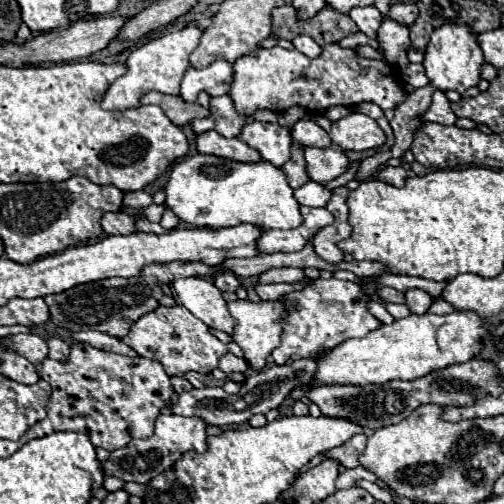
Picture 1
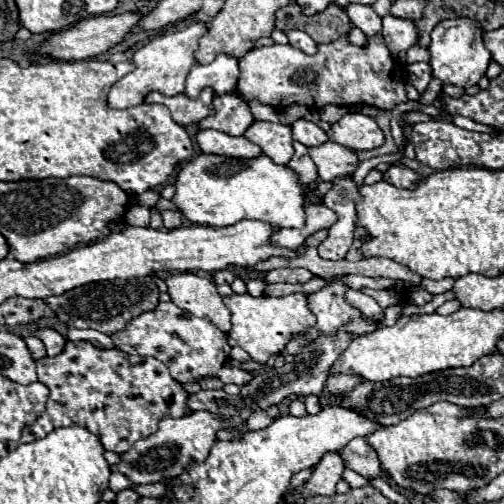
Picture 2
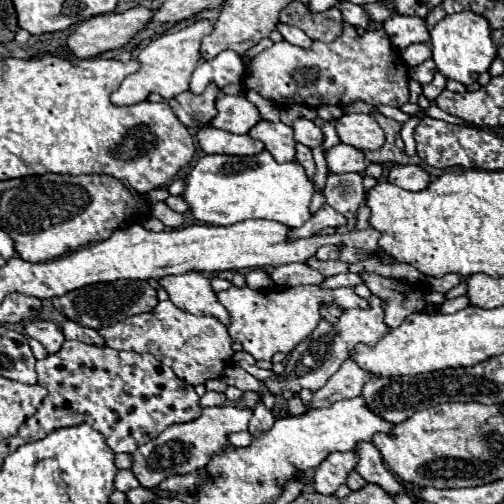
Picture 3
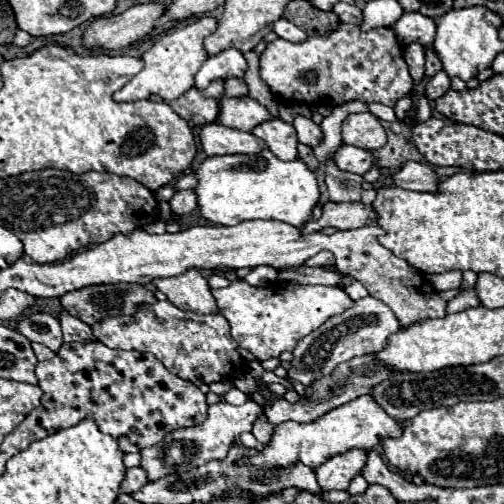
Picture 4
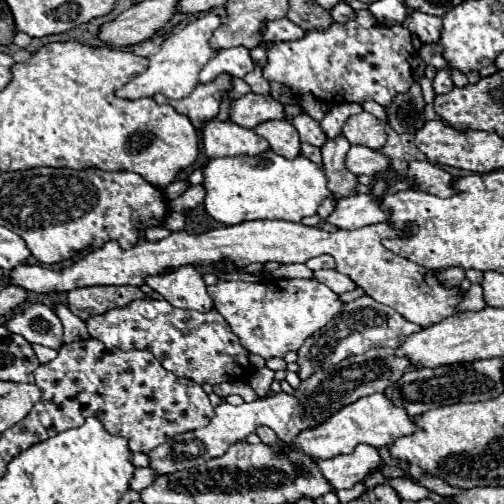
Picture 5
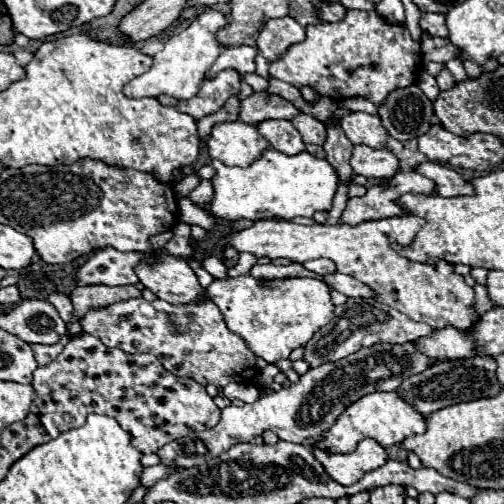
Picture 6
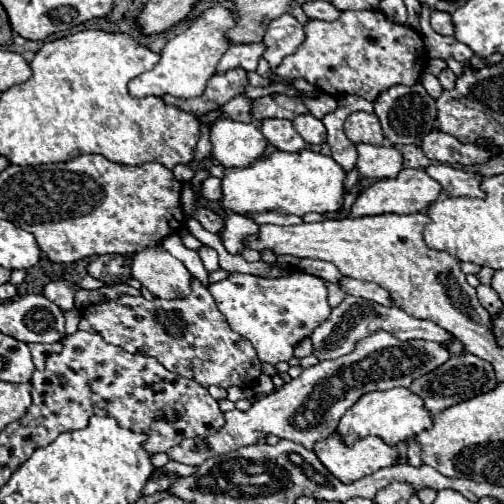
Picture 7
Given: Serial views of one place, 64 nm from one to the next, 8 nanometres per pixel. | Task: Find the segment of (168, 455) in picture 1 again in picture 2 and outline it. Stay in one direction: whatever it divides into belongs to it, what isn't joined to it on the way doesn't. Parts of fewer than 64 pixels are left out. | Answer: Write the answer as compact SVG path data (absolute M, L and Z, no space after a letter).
M192 412L182 418L162 418L158 430L138 440L128 452L120 454L120 462L110 466L112 472L124 474L132 484L154 484L164 476L178 476L188 460L206 460L212 444L216 442L216 432L222 428L240 428L244 420L220 420L212 412Z

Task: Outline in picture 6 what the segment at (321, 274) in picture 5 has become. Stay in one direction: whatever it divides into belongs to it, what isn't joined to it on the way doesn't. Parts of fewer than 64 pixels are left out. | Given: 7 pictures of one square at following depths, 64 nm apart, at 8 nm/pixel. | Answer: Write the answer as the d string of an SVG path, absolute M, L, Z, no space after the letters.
M334 272L334 274L324 274L322 276L322 280L330 286L330 288L334 288L334 290L338 290L338 292L342 292L342 294L346 294L346 296L368 296L368 298L374 298L374 292L368 288L368 286L364 286L364 284L360 284L356 278L352 278L352 276L344 276L344 274L338 274L338 272Z

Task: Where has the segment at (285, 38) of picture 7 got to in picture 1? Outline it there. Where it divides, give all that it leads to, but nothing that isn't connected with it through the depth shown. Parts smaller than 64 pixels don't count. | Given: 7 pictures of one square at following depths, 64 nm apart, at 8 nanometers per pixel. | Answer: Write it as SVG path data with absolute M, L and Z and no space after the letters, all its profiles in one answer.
M296 36L296 38L292 40L292 44L294 44L294 48L296 48L298 52L302 52L302 54L306 54L306 56L310 56L310 58L320 56L320 52L322 52L322 48L320 48L310 36Z

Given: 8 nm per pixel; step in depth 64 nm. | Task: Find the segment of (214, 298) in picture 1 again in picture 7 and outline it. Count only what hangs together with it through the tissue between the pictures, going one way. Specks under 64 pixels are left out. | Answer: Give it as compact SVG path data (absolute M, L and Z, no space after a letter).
M162 246L146 248L134 254L130 270L132 276L156 298L176 300L188 298L192 292L192 274L178 258L170 256Z

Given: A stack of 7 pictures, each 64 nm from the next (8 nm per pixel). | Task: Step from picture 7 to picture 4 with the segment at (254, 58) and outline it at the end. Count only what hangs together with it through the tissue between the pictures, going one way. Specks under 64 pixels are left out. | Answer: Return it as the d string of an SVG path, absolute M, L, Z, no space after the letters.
M228 48L216 56L206 58L202 68L194 78L194 88L204 90L212 80L228 80L228 78L244 78L246 60L244 54L236 48Z

